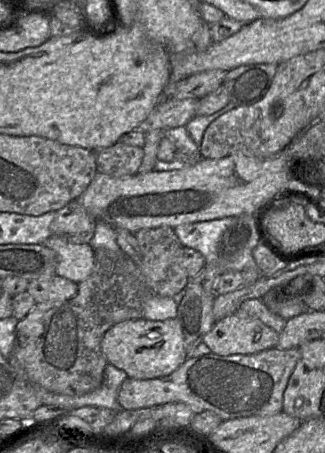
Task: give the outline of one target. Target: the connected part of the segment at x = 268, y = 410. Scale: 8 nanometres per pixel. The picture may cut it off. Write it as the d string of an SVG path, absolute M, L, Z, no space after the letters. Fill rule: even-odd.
M275 347L255 354L221 356L208 353L197 357L189 357L178 369L164 377L145 380L128 377L119 388L118 403L121 409L126 410L148 408L165 403L185 403L194 414L211 411L222 420L275 415L282 411L283 393L300 357L299 347L286 350Z

